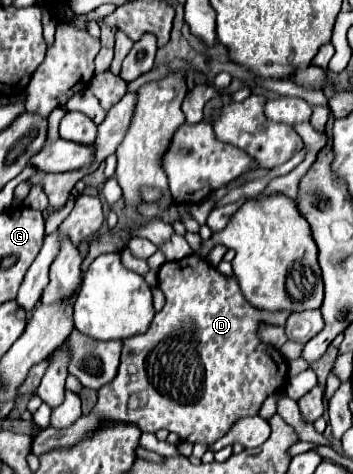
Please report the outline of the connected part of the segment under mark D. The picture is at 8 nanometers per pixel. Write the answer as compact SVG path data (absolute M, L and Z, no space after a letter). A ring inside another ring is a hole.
M195 254L179 262L165 262L159 270L159 288L163 290L167 300L163 310L155 314L147 334L123 340L119 372L109 384L99 390L99 400L91 414L79 418L65 430L41 430L41 434L37 434L33 440L35 456L53 448L73 446L73 442L77 442L83 432L97 428L101 420L133 422L141 428L141 432L157 432L165 428L169 432L177 432L181 440L211 446L225 436L225 432L237 418L259 414L263 400L285 386L287 360L281 358L281 352L277 348L257 338L257 324L269 322L285 326L291 314L289 310L255 310L255 306L251 306L247 298L243 298L243 292L239 290L235 278L225 278L217 268Z

